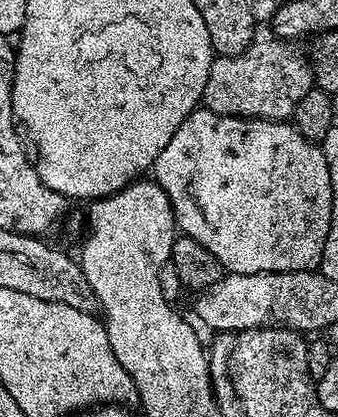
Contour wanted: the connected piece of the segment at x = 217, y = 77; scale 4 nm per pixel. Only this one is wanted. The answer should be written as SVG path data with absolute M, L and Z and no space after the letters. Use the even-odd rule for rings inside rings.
M268 39L268 43L252 43L245 53L212 58L209 81L205 81L201 100L206 110L218 115L240 115L242 119L287 121L294 116L297 101L313 89L311 64L294 42Z

